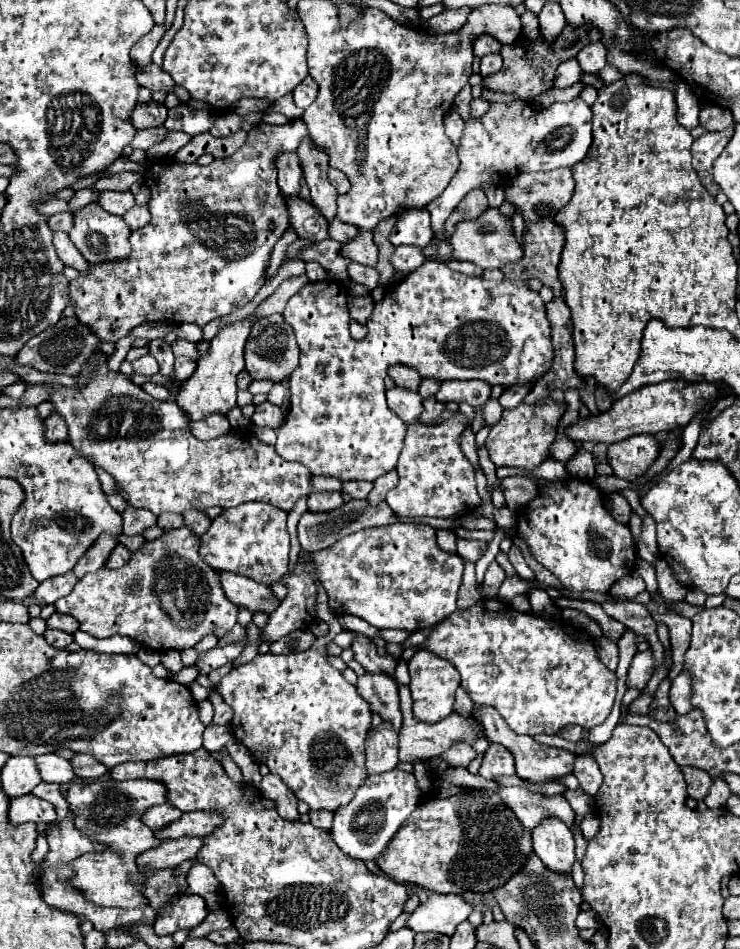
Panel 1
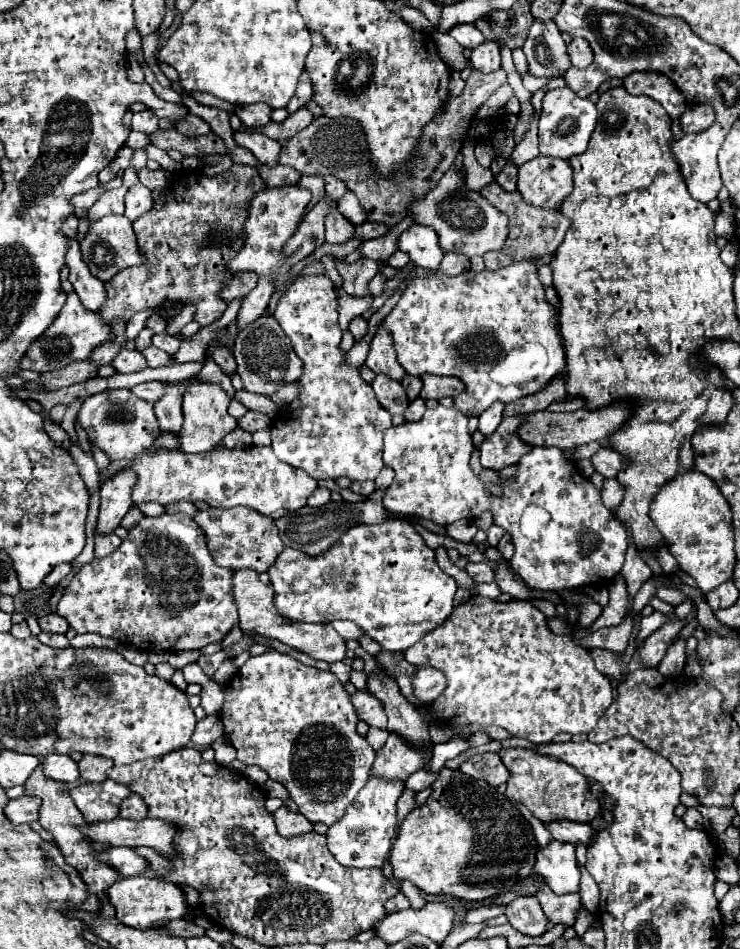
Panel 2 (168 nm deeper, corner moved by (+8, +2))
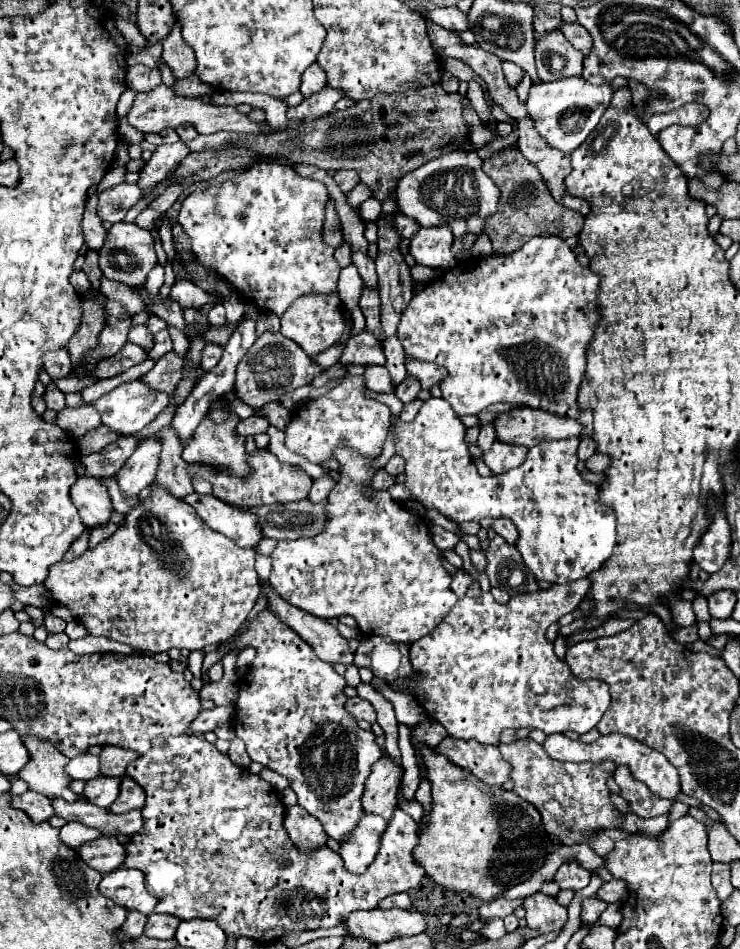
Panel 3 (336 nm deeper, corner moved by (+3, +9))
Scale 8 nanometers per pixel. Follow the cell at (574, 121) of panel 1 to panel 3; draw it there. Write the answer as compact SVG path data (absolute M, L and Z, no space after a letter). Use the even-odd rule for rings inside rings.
M565 77L559 81L532 86L526 107L539 133L549 141L549 145L571 153L595 129L595 125L599 123L599 119L603 117L603 113L609 105L611 97L613 97L613 91L611 91L611 85L607 85L607 83L593 87L583 77Z

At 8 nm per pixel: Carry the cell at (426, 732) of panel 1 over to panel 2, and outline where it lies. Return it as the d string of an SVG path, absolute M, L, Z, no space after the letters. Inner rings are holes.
M390 734L384 748L380 748L376 752L376 760L372 764L372 774L388 778L388 780L398 778L398 780L406 782L406 778L410 774L414 774L416 770L420 770L424 762L426 762L424 754L418 748L410 746L398 734Z

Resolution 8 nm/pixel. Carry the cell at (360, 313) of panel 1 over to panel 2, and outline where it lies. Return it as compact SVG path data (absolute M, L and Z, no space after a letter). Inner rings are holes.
M354 318L352 320L352 324L350 324L350 332L352 332L352 336L354 336L354 340L356 342L360 342L366 334L368 334L368 324L366 324L366 320L364 318Z

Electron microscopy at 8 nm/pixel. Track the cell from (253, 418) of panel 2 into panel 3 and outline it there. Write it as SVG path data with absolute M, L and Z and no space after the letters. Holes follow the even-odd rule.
M251 415L251 417L239 421L237 433L239 433L239 435L257 435L257 433L265 433L267 427L269 427L269 423L267 423L265 417Z

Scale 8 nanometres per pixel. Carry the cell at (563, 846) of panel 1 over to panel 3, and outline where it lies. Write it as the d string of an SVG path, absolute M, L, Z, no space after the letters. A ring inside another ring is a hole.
M575 859L563 861L563 865L557 869L557 873L553 877L553 881L561 889L573 889L573 891L579 891L579 889L587 887L589 879L591 879L591 871L583 869L579 865L579 861L575 861Z

